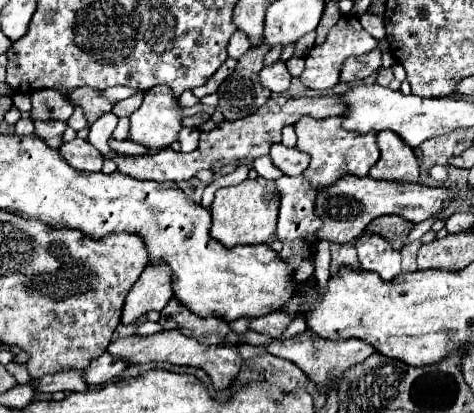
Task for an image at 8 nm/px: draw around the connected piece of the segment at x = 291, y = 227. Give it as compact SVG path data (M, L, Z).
M281 176L275 180L275 186L279 190L279 218L277 218L277 238L283 244L283 250L279 256L289 264L291 270L297 270L303 260L311 260L317 252L317 230L323 226L323 220L315 212L315 192L311 186L307 186L307 180L303 176L291 178Z

